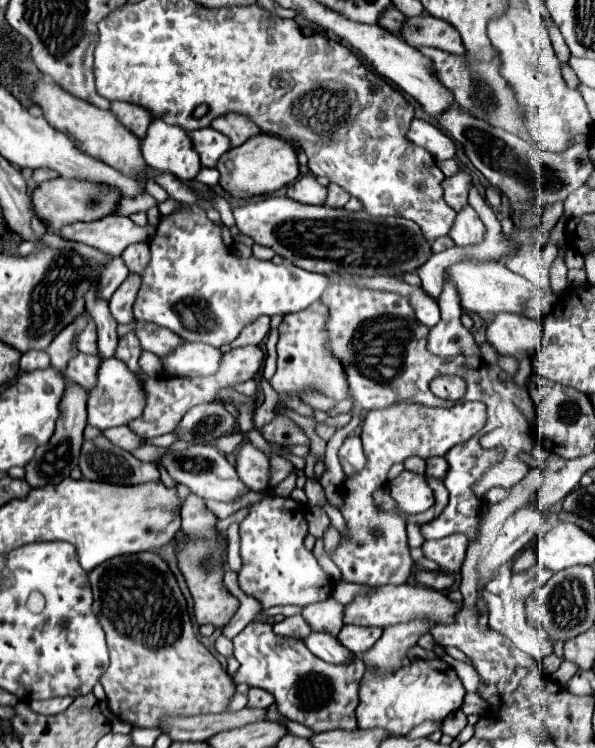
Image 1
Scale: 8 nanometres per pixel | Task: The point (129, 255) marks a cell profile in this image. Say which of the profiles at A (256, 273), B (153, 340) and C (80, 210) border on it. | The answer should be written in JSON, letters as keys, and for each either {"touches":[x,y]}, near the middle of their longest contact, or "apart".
{"A":{"touches":[149,258]},"B":"apart","C":"apart"}

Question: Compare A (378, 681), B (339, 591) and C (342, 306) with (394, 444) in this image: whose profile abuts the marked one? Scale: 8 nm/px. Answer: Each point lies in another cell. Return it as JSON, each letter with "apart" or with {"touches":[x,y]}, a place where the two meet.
{"A":"apart","B":{"touches":[355,583]},"C":{"touches":[413,402]}}

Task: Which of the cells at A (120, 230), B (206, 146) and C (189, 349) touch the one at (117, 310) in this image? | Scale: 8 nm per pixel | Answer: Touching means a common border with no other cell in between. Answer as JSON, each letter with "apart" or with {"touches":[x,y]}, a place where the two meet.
{"A":"apart","B":"apart","C":"apart"}

